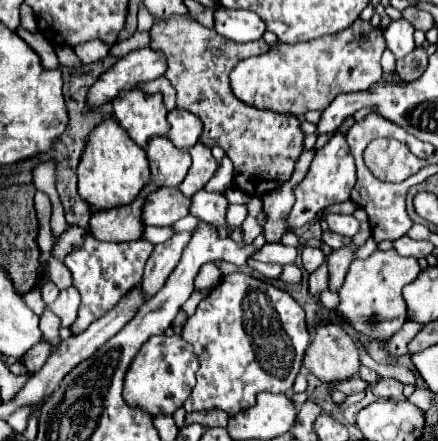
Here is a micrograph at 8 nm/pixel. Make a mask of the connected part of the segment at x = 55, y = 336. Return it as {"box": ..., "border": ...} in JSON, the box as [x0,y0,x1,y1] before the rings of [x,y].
{"box":[39,307,61,352],"border":[[[47,307],[44,309],[39,322],[39,327],[43,333],[43,336],[50,340],[53,345],[53,352],[58,349],[58,345],[61,343],[61,338],[59,335],[60,319]]]}

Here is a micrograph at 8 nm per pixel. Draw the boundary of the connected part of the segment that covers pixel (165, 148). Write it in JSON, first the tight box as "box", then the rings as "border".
{"box":[146,137,192,187],"border":[[[154,137],[146,147],[146,155],[158,187],[178,187],[192,165],[188,151],[176,149],[166,137]]]}

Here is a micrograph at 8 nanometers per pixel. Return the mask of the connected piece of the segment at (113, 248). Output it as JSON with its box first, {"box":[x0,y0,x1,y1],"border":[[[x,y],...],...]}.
{"box":[64,235,154,335],"border":[[[86,235],[82,245],[72,249],[66,255],[64,265],[72,271],[74,287],[78,289],[78,293],[82,297],[80,307],[78,307],[78,317],[70,325],[70,331],[74,335],[82,333],[92,321],[96,321],[104,313],[108,313],[108,309],[112,309],[112,305],[116,305],[116,301],[120,301],[120,297],[124,297],[124,293],[128,293],[132,287],[142,283],[144,265],[152,251],[154,251],[154,243],[150,243],[150,241],[116,243],[116,241],[100,241],[92,235]]]}

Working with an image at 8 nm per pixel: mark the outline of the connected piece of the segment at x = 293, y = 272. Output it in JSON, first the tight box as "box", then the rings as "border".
{"box":[280,264,302,283],"border":[[[295,264],[283,265],[283,271],[280,275],[280,279],[286,283],[299,283],[302,280],[302,270]]]}

